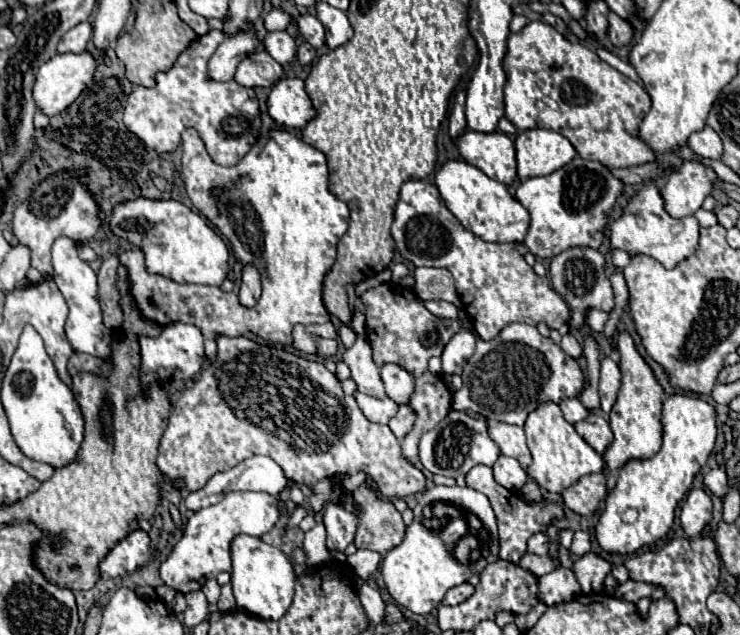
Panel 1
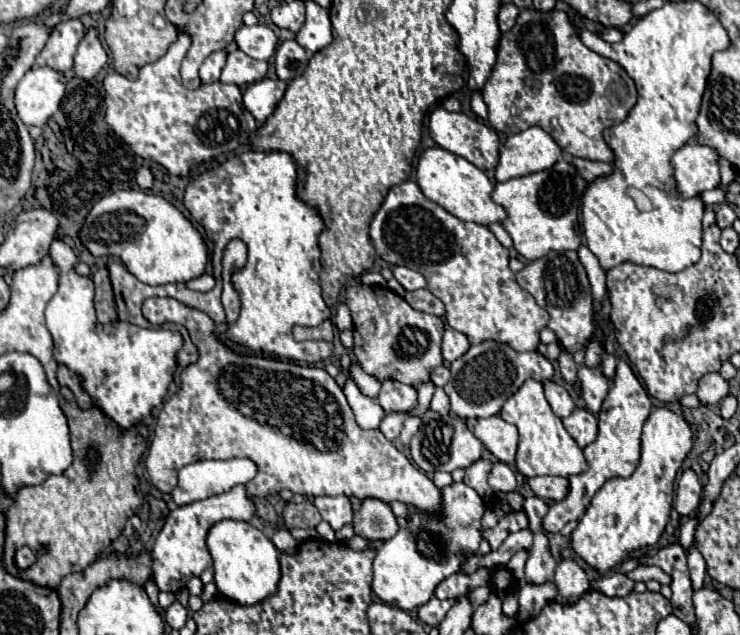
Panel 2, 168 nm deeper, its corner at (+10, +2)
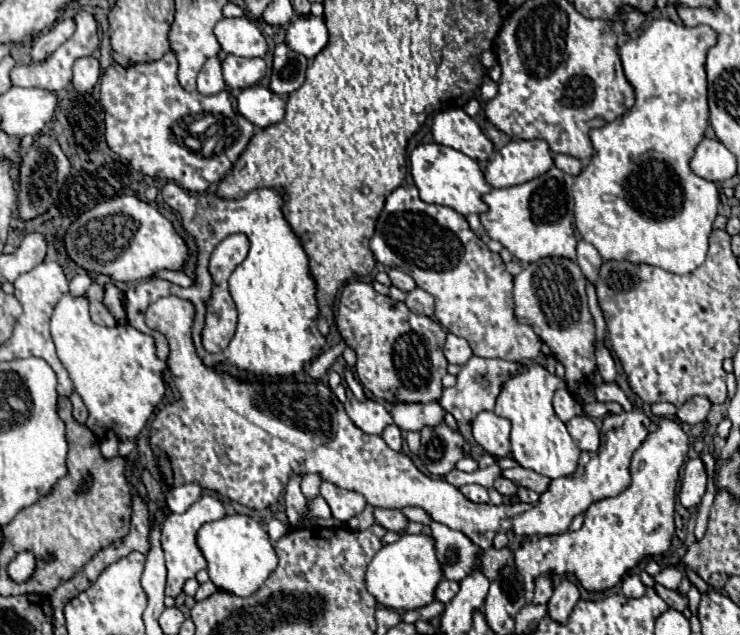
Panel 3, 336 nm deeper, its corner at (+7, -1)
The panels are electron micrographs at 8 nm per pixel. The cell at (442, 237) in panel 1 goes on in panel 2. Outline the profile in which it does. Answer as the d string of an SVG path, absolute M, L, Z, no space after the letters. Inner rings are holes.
M403 181L389 189L381 209L371 221L371 239L377 253L393 265L403 265L421 271L429 279L429 291L445 305L445 319L455 329L467 335L475 345L487 339L509 343L515 351L533 351L539 345L539 333L549 323L549 313L537 305L533 295L519 287L515 273L509 269L509 251L495 239L485 225L465 223L447 213L441 205L429 201L415 181Z

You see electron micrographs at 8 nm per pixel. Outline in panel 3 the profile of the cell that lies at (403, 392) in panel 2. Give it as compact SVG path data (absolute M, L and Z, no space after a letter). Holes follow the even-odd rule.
M438 402L428 404L392 404L390 414L394 418L394 424L404 430L422 430L426 426L438 426L444 422L444 410Z

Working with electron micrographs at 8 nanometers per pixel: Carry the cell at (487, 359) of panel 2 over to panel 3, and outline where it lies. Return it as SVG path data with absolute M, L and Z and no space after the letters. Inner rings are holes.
M472 356L460 370L460 374L456 376L456 386L452 388L446 388L442 392L442 398L440 398L440 406L450 412L456 422L472 422L476 418L476 414L484 412L484 410L494 410L494 404L496 404L496 398L500 394L500 386L512 376L516 374L518 370L522 368L522 364L518 362L506 362L506 360L500 360L500 358L476 358Z

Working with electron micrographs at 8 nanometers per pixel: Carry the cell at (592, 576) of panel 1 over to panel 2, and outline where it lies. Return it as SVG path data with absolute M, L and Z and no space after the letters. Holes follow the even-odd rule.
M563 559L557 565L557 601L559 603L575 603L585 591L589 591L589 579L587 573L573 561L573 559Z

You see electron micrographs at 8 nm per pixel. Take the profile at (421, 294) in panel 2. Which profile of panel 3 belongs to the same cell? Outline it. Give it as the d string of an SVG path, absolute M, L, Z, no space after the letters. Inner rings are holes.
M416 288L412 292L408 292L408 298L406 298L406 306L414 312L414 314L424 314L424 316L434 316L434 298Z

